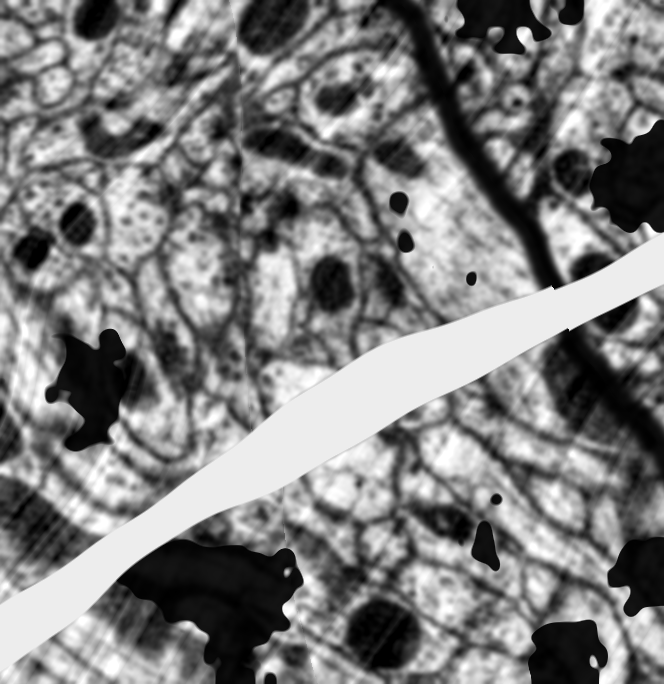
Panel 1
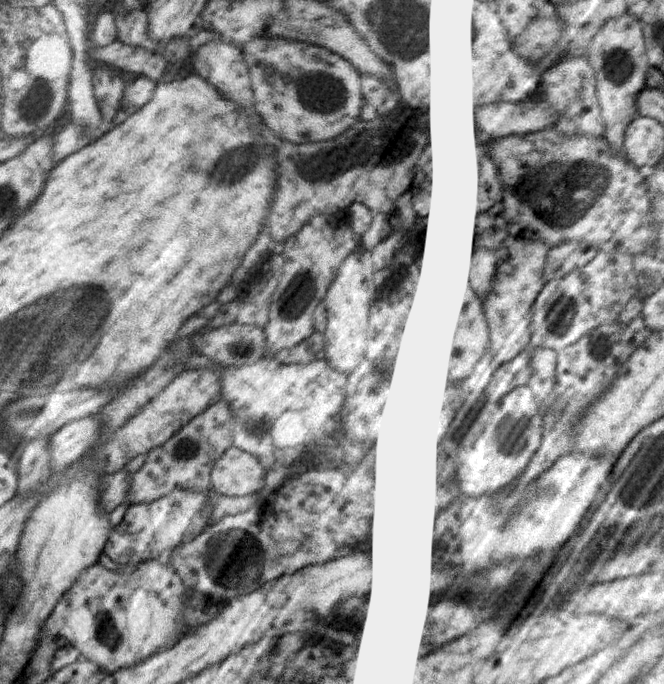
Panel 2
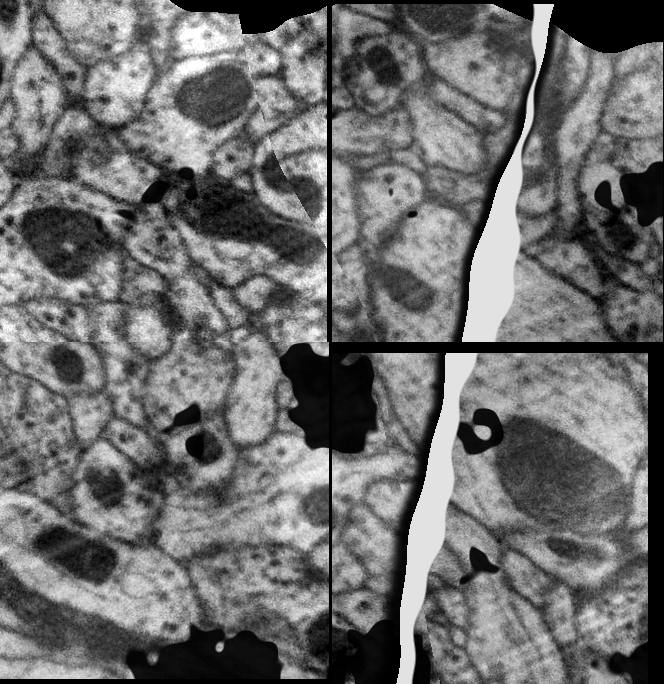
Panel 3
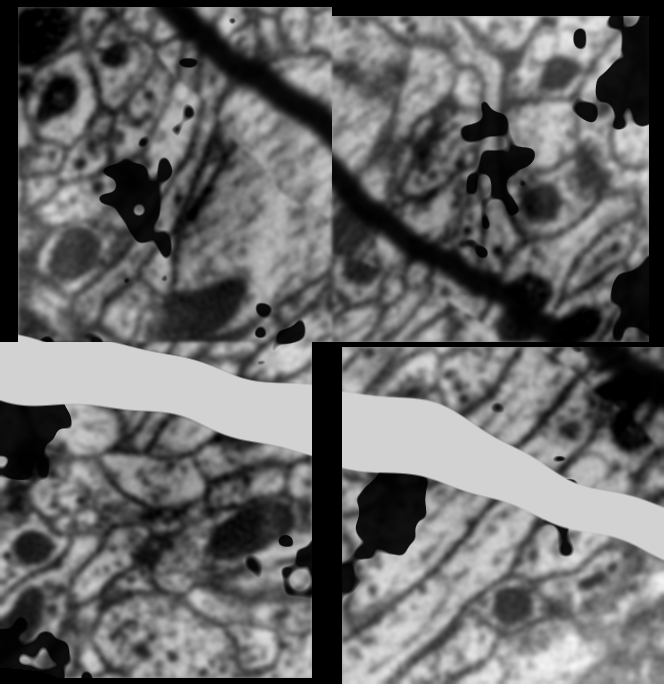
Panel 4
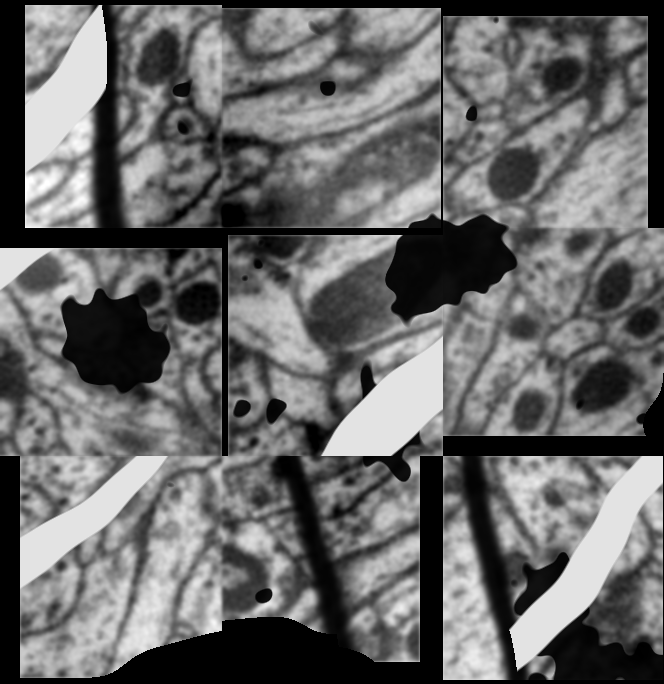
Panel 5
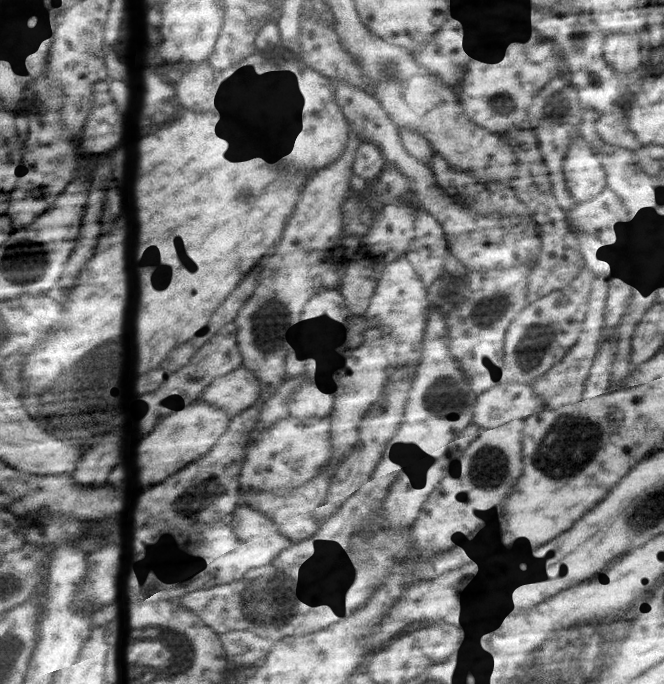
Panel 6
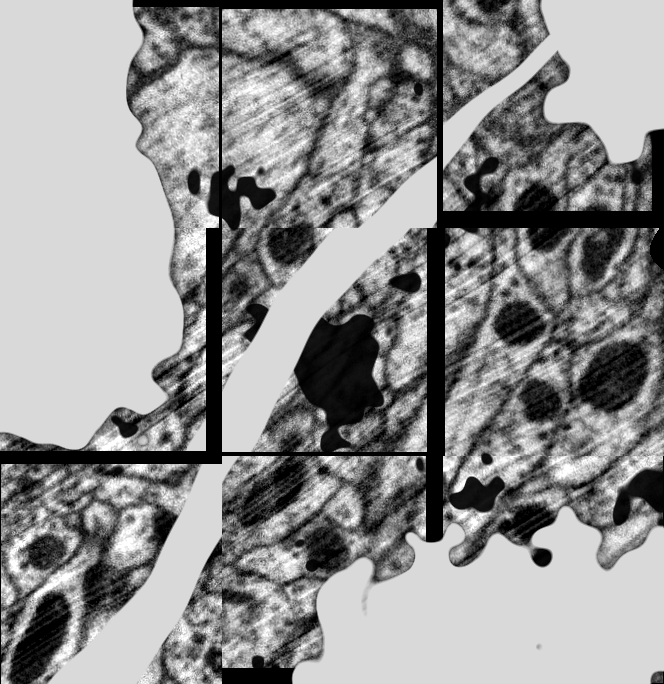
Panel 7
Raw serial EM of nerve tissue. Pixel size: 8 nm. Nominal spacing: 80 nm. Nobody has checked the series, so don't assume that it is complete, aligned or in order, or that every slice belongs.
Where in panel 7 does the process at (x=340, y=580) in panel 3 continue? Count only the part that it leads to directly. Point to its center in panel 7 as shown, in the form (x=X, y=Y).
(x=390, y=463)

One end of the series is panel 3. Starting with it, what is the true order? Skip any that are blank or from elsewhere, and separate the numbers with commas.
3, 2, 1, 5, 6, 7, 4

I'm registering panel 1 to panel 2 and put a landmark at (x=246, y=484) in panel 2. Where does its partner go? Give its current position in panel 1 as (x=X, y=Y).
(x=375, y=554)

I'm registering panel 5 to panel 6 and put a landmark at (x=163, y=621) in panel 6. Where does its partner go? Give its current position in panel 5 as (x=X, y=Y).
(x=237, y=543)

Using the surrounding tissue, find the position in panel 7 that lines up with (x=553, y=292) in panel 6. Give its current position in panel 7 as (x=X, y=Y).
(x=588, y=182)

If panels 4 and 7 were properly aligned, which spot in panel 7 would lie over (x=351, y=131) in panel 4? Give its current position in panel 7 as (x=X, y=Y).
(x=308, y=99)

